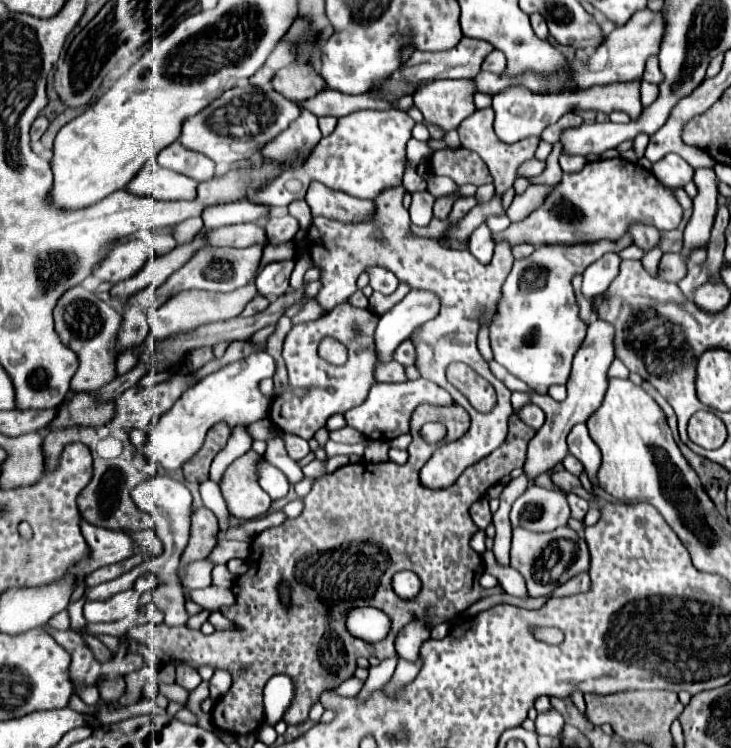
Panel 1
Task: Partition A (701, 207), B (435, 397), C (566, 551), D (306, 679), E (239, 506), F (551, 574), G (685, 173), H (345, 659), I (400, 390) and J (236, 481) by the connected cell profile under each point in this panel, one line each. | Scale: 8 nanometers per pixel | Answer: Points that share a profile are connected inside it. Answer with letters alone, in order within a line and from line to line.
A
B I
C F
D H
E J
G

